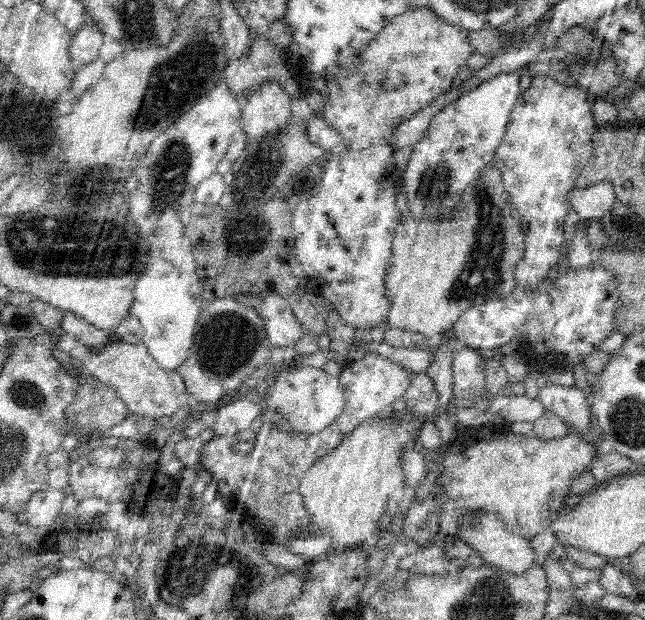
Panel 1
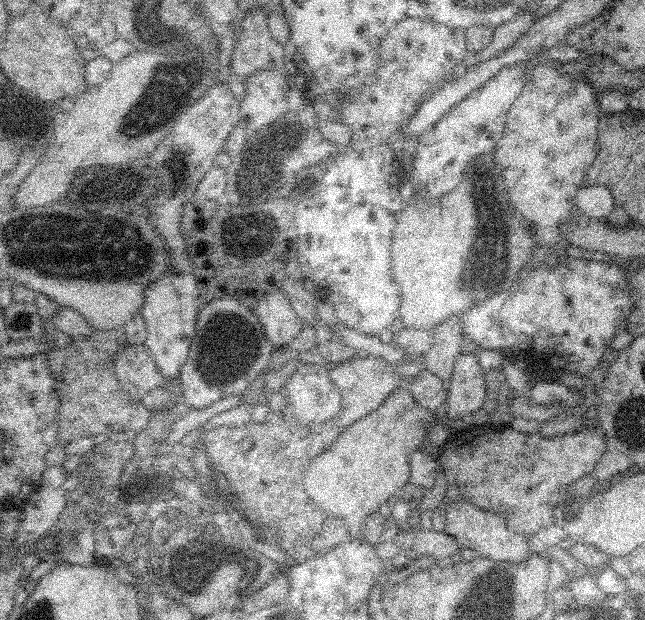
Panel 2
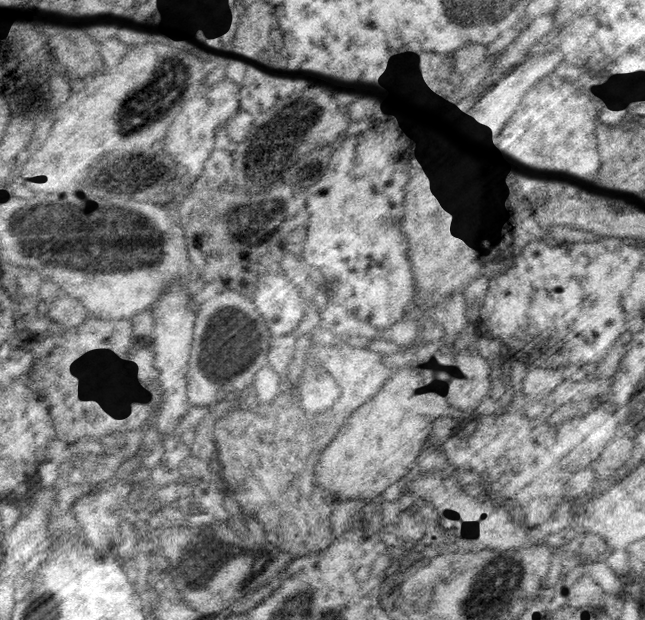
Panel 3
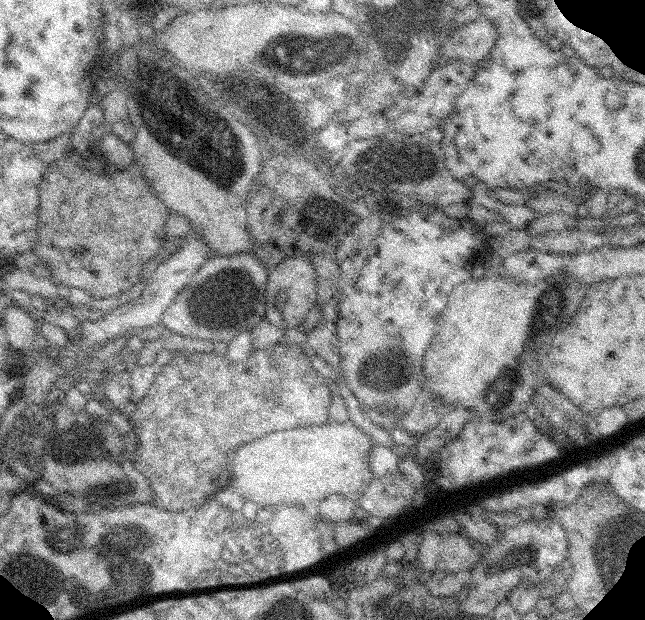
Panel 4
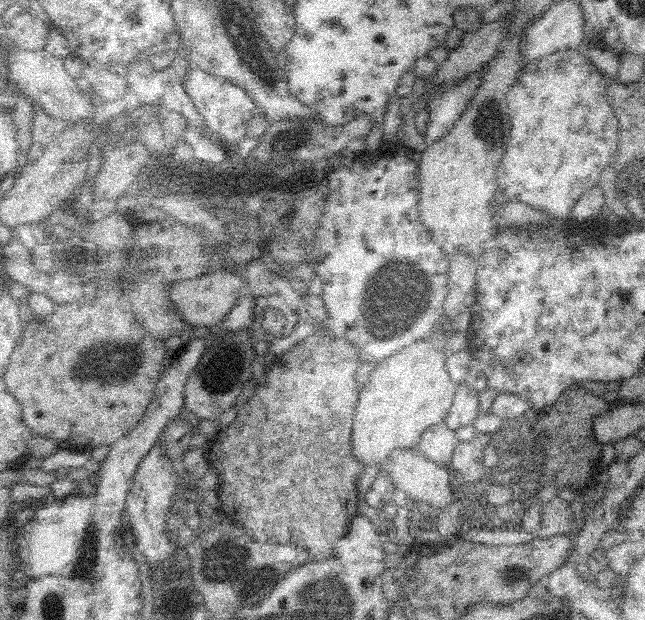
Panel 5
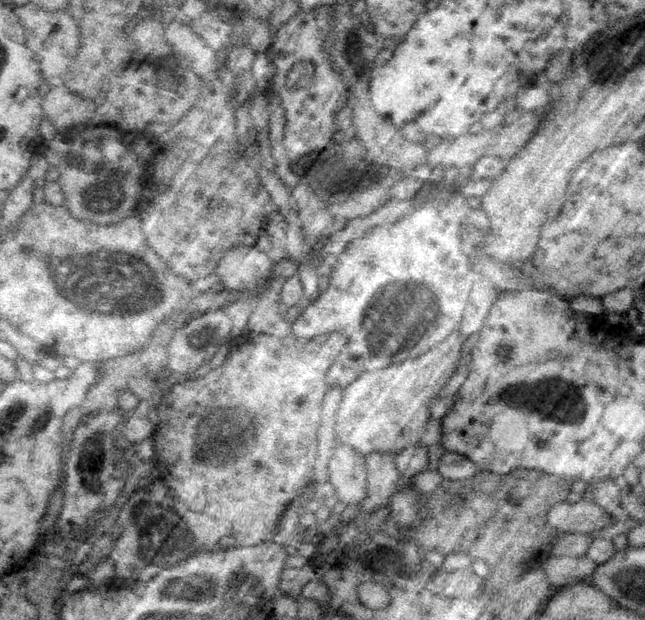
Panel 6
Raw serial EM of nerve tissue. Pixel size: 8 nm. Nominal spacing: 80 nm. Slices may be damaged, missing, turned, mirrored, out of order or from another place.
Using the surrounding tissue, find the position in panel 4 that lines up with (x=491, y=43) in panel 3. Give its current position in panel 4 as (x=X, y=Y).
(x=643, y=212)

